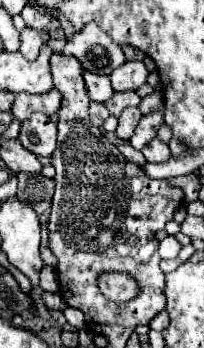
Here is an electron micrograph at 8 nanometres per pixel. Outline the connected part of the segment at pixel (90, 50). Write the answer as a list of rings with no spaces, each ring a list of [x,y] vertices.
[[[94,22],[66,42],[64,54],[78,58],[84,70],[106,76],[126,62],[122,48],[112,44],[112,38]]]

